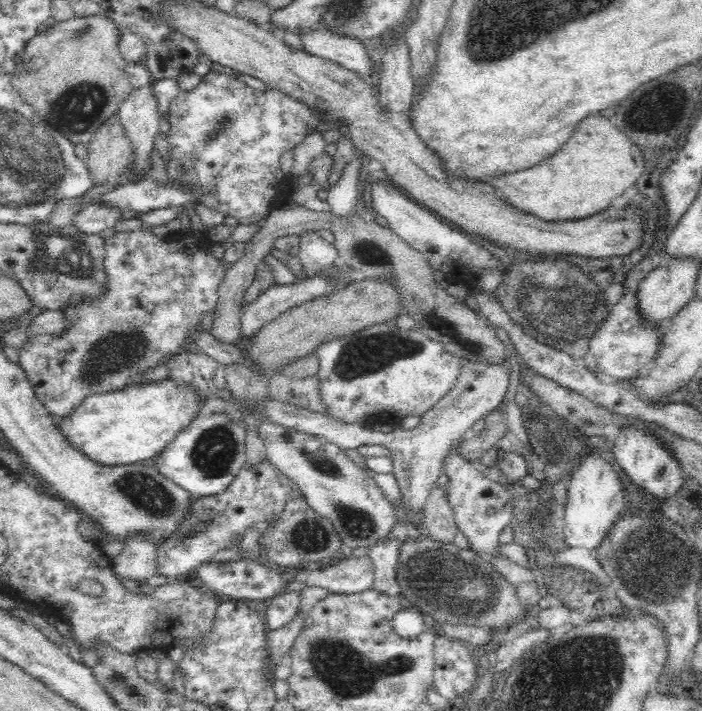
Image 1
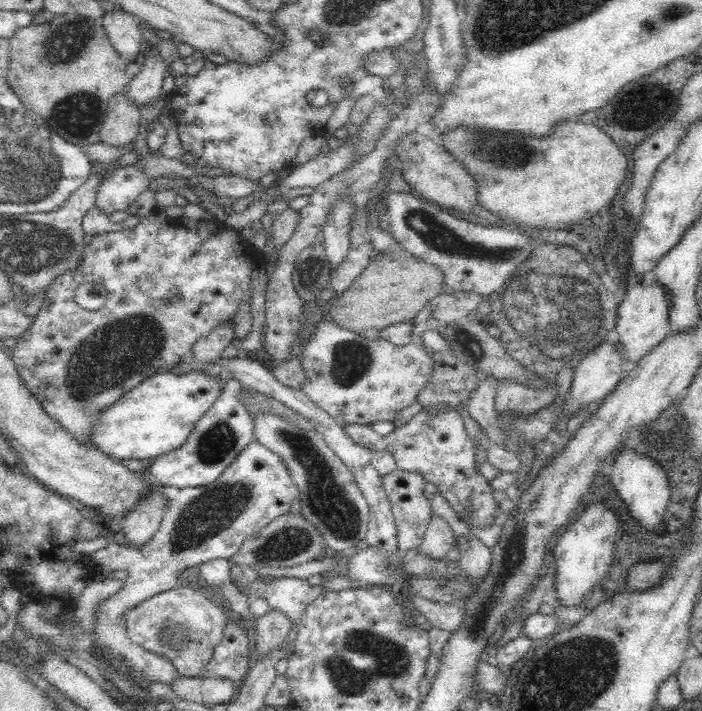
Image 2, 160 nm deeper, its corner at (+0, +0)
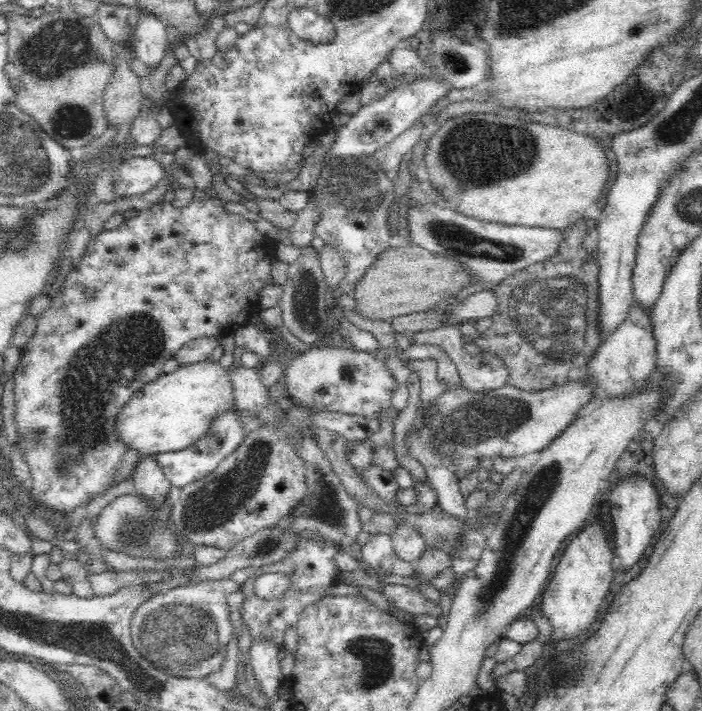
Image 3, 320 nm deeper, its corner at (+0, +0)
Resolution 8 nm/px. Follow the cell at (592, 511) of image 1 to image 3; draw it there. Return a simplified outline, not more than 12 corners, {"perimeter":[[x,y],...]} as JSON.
{"perimeter":[[606,530],[568,542],[539,605],[546,648],[596,621],[616,570]]}

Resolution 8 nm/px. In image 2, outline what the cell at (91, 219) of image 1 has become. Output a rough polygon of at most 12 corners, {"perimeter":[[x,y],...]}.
{"perimeter":[[138,164],[118,167],[99,184],[95,205],[125,210],[150,188]]}

